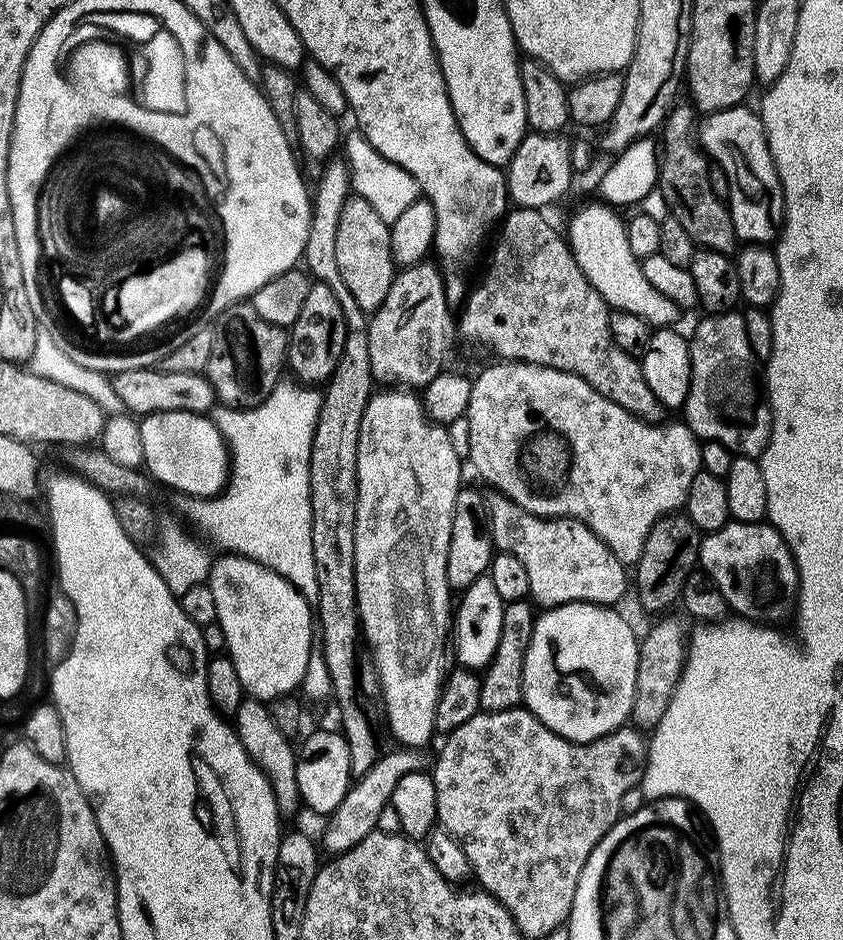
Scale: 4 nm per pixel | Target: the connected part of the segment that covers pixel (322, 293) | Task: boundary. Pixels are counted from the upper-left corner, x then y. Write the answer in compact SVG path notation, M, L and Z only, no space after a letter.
M313 282L310 294L306 294L302 311L288 332L287 367L297 381L305 386L320 386L334 374L338 358L342 358L342 345L346 342L346 314L342 314L342 302L334 298L330 286Z

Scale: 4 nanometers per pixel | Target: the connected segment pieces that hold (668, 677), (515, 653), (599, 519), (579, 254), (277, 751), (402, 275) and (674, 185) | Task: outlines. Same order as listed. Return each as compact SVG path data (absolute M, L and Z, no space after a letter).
M664 614L660 620L639 641L638 650L638 682L634 682L634 706L631 723L640 730L651 730L662 722L662 714L666 714L666 706L670 706L670 698L674 698L674 690L678 686L678 678L684 669L684 657L688 655L689 629L673 614Z
M531 599L505 604L502 614L502 634L498 638L498 650L480 676L480 711L505 712L521 707L524 699L524 663L538 612Z
M492 362L489 368L481 370L472 380L470 390L470 406L468 407L469 420L469 454L467 463L472 463L476 467L476 472L492 487L499 495L505 496L510 502L514 502L535 516L545 516L547 520L557 520L558 518L570 518L585 524L611 552L618 557L625 566L634 566L640 561L642 548L646 546L646 538L650 530L661 520L663 516L671 516L679 513L686 502L686 494L690 494L690 482L702 470L700 466L700 445L701 441L696 439L696 435L688 429L688 425L683 422L671 424L648 424L645 420L639 420L637 416L632 416L622 406L610 402L610 398L602 398L598 390L594 390L580 376L575 376L562 370L553 368L543 368L541 364L526 364L523 362Z
M603 202L588 204L580 208L572 216L572 221L566 228L566 239L582 274L602 294L602 298L608 304L609 309L618 312L638 314L648 323L648 327L655 330L658 328L670 328L679 325L682 309L674 306L670 298L658 294L650 282L646 282L646 274L642 274L640 260L634 258L630 245L626 242L625 221L615 207Z
M246 698L238 706L234 717L236 737L242 742L242 746L248 751L248 756L266 774L270 786L274 790L276 805L280 807L285 817L292 816L296 811L301 811L302 801L298 790L298 774L296 773L297 749L293 741L270 718L270 710L267 703L255 698Z
M425 258L418 264L410 264L401 267L396 273L394 282L390 286L390 294L386 294L386 302L382 302L382 306L371 315L368 316L368 337L370 338L370 370L372 371L372 379L380 386L403 386L408 390L422 390L430 382L434 382L434 378L438 378L438 374L445 371L446 364L444 364L444 355L448 352L448 327L453 327L454 316L450 311L450 305L446 298L446 290L444 289L444 273L439 263L433 262L431 259Z
M677 103L665 116L662 125L662 155L660 156L659 195L664 195L667 211L678 222L682 222L686 234L700 248L709 248L715 252L735 253L738 248L736 231L729 205L714 198L710 190L710 163L698 139L698 113L691 103Z

